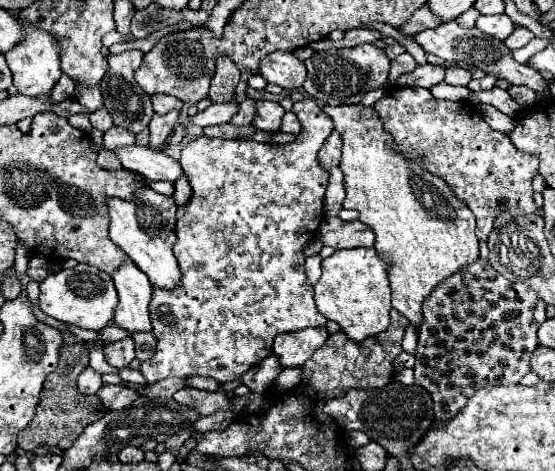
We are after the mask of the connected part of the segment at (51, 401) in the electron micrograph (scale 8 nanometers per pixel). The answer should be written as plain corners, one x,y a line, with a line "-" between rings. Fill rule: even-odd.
102,338
94,342
72,342
72,344
62,344
60,348
60,362
58,368
48,374
44,380
44,388
40,394
40,402
36,406
36,416
34,420
18,434
18,446
26,452
34,452
38,446
48,444
48,446
58,446
58,448
68,448
76,442
76,438
84,432
84,428
92,422
96,422
100,416
106,414
106,408
100,404
98,396
84,396
76,388
78,374
88,366
88,352
90,346
102,348
106,342

